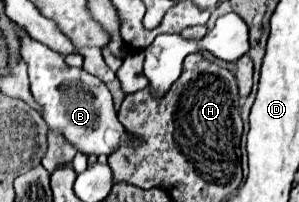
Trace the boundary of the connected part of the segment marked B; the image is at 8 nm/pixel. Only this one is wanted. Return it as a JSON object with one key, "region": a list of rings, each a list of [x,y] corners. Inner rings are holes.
{"region":[[[22,37],[22,59],[28,65],[30,87],[36,103],[42,107],[42,117],[52,131],[62,133],[62,137],[72,143],[84,155],[112,155],[118,145],[128,145],[138,141],[136,135],[126,133],[120,125],[108,87],[84,69],[68,67],[64,57],[44,43]]]}

